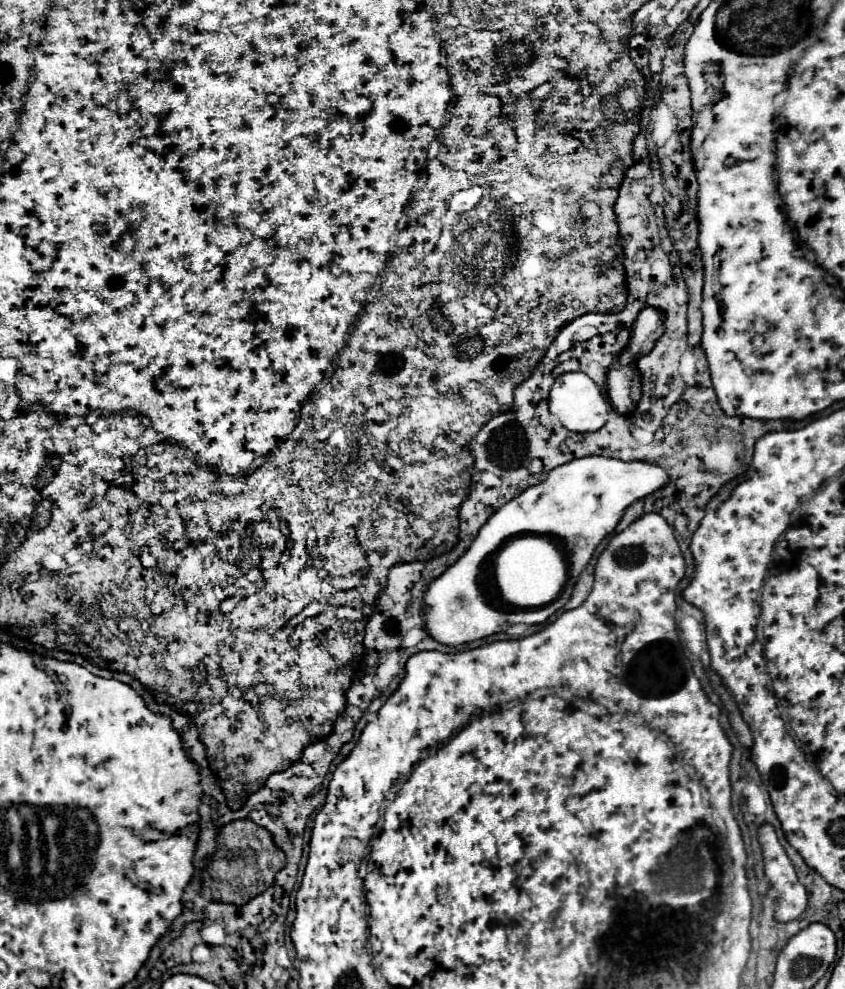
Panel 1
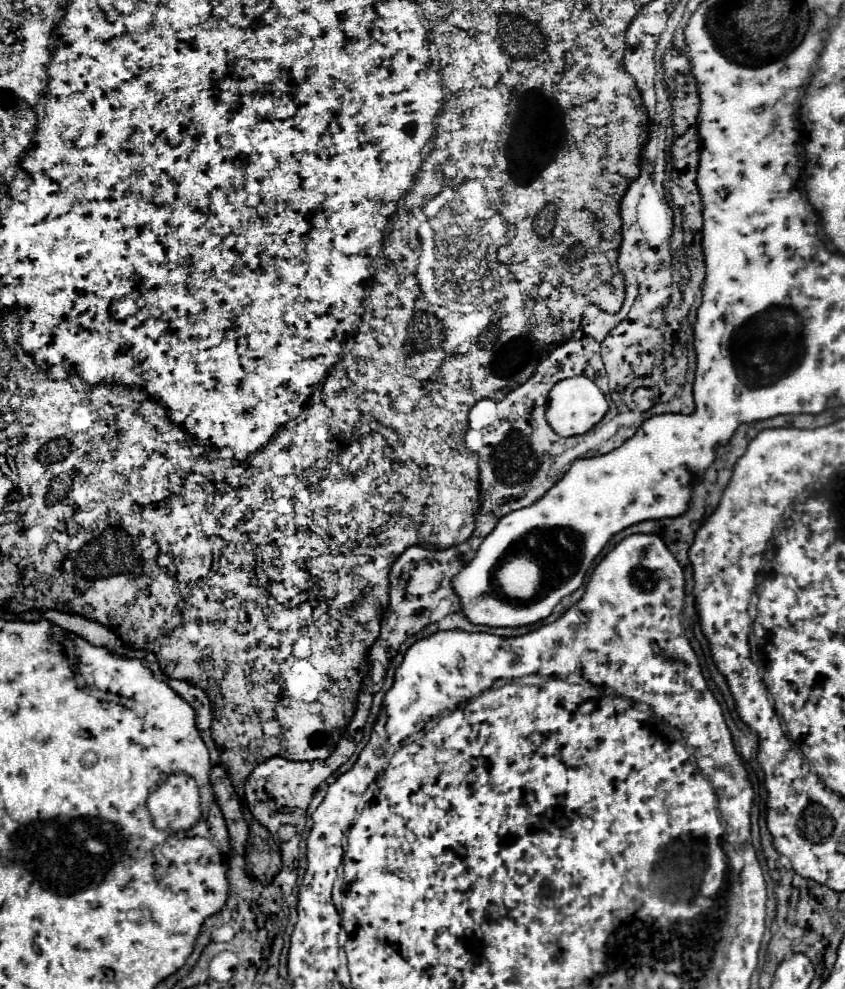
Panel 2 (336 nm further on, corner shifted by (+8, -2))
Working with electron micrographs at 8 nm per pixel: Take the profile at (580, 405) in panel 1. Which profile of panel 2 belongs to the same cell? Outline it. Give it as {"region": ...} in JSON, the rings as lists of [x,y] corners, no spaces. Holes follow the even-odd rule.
{"region":[[[575,376],[575,378],[565,378],[553,386],[549,392],[549,404],[547,404],[547,420],[551,428],[567,438],[567,436],[577,436],[589,432],[607,412],[607,400],[599,386],[587,378],[587,376]]]}

